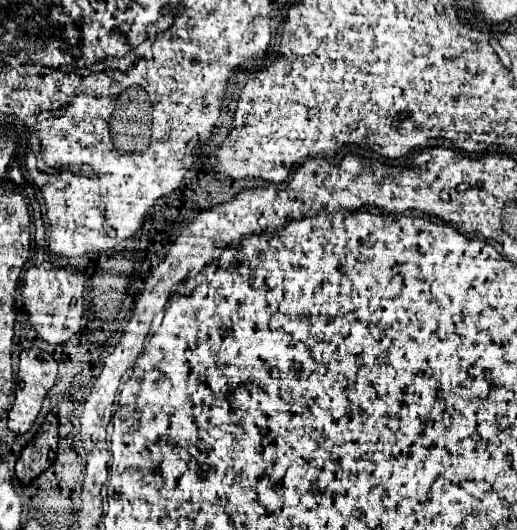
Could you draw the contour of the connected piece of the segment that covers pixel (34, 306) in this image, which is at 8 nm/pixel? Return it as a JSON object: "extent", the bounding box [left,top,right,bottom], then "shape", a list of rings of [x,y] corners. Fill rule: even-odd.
{"extent":[23,260,87,344],"shape":[[[51,260],[33,264],[23,278],[23,308],[29,312],[29,322],[37,334],[49,344],[67,342],[79,328],[83,318],[83,290],[87,274],[73,266],[55,266]]]}

